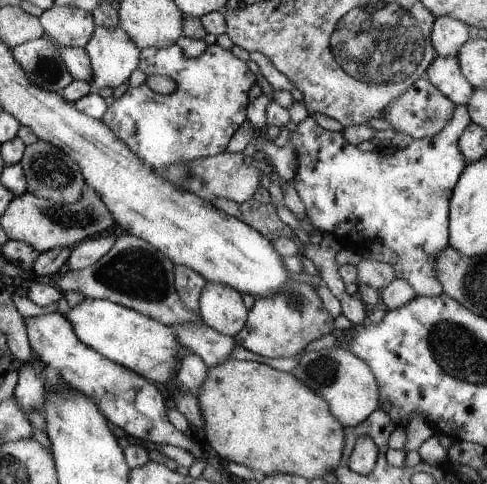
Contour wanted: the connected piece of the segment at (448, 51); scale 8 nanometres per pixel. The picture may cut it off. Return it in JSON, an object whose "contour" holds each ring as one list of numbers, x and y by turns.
{"contour":[[439,17,433,24,431,42,439,57,455,57,471,38,471,26,451,17]]}

